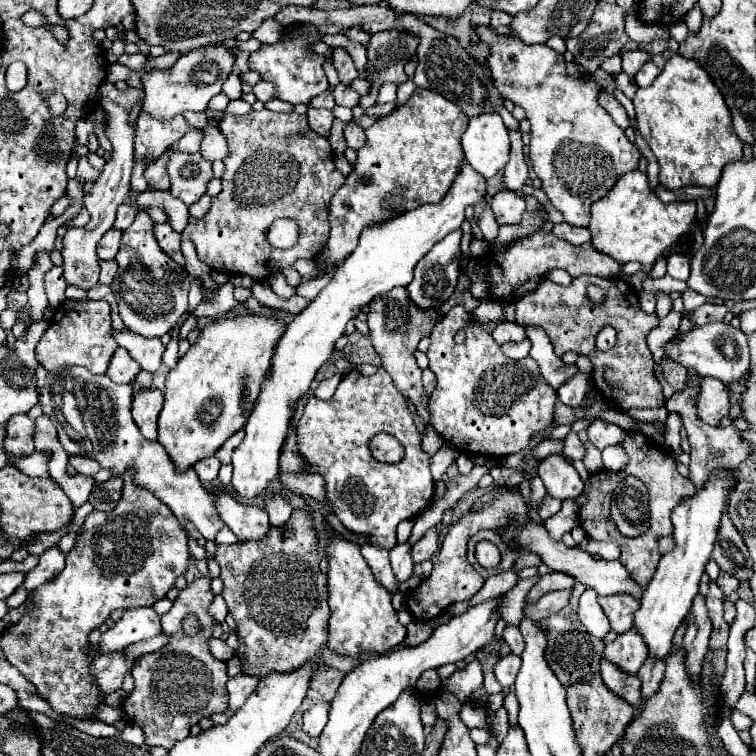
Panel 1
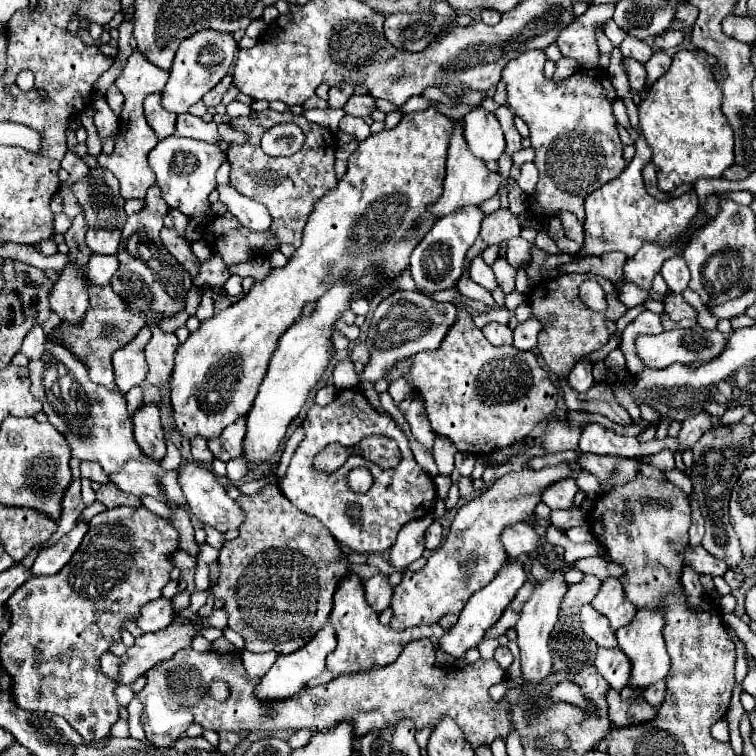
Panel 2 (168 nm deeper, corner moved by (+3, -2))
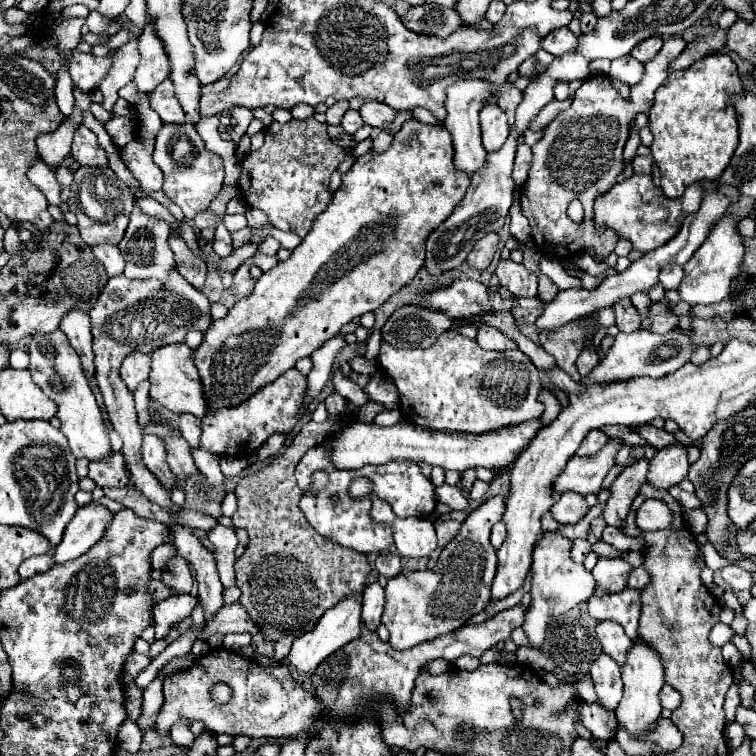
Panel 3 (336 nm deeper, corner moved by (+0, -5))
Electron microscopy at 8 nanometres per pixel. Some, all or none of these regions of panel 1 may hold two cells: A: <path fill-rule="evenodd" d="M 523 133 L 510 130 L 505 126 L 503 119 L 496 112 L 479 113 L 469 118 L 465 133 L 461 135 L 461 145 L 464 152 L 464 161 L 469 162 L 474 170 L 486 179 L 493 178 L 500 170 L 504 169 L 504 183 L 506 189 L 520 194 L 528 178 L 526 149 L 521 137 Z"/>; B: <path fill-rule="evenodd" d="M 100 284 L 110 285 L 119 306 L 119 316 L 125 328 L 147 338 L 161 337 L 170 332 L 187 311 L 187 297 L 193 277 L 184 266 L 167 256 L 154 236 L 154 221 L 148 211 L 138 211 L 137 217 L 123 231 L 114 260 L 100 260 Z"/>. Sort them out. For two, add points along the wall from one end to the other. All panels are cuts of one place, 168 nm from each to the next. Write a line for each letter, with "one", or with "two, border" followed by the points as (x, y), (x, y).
A: two, border (509, 131), (509, 154), (504, 168)
B: two, border (114, 258), (117, 269), (110, 285)

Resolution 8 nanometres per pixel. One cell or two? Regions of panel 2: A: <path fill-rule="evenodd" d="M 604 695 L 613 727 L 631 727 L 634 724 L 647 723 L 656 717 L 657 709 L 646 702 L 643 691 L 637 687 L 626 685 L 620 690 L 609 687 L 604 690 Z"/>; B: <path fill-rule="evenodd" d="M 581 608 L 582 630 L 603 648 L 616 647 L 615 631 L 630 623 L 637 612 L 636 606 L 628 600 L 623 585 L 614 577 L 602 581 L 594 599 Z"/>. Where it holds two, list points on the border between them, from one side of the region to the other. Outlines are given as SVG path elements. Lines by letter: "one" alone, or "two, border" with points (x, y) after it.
A: one
B: two, border (589, 602), (607, 619), (609, 626), (615, 630)

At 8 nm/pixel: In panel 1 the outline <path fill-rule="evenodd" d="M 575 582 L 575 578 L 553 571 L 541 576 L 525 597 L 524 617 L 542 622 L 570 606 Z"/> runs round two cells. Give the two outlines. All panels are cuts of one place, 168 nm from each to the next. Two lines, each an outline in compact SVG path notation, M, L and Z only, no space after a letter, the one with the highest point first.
M550 571L548 574L541 576L539 581L529 589L527 597L525 597L524 607L537 603L544 594L565 590L566 587L573 587L576 579L563 573Z
M566 587L565 590L544 594L537 603L524 607L524 617L542 622L542 620L545 620L552 614L559 613L561 609L570 606L573 589L573 587Z

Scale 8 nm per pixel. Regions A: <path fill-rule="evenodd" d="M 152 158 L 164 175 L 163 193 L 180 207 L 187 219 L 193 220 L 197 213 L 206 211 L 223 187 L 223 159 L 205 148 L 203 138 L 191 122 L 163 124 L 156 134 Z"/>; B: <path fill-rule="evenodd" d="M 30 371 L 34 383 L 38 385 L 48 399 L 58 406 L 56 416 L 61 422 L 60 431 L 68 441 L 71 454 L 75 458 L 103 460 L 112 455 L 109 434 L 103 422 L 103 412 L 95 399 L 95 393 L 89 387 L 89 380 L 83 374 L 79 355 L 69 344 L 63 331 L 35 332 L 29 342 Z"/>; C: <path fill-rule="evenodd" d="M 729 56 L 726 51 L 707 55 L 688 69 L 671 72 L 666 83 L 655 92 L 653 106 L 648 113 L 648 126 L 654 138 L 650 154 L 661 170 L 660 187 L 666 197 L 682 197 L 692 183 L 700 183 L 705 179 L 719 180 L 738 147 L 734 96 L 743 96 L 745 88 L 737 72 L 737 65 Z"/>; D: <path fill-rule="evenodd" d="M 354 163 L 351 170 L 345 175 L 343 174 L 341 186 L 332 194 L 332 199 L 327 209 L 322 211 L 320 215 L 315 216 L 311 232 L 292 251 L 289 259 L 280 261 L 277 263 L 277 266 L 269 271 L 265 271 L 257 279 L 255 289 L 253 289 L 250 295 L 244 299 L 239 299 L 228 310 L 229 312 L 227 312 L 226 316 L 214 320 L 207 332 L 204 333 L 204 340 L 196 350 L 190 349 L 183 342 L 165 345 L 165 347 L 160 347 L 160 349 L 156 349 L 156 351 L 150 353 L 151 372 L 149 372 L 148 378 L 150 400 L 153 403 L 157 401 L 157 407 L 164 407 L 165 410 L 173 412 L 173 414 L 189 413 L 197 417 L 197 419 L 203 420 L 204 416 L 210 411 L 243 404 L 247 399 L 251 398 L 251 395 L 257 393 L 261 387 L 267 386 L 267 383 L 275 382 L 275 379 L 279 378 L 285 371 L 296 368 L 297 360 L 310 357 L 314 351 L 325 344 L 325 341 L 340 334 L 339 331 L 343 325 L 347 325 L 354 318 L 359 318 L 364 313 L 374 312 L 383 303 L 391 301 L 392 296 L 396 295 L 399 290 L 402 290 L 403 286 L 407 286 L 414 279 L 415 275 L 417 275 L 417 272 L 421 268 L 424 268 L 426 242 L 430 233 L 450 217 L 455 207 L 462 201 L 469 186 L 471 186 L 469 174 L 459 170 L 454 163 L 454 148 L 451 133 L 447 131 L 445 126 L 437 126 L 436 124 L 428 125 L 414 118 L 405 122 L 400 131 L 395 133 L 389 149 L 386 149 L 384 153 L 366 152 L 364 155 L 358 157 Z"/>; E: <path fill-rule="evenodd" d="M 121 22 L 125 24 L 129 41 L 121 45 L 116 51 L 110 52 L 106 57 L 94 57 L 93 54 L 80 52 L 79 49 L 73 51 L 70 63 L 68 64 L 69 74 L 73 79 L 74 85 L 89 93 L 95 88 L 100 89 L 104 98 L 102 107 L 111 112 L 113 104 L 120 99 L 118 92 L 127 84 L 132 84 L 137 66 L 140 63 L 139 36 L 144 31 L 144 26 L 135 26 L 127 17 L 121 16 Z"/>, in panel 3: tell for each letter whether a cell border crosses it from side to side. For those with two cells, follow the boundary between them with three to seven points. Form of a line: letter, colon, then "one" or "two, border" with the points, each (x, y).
A: one
B: one
C: one
D: two, border (194, 350), (194, 366), (200, 377), (209, 411)
E: two, border (109, 55), (110, 67), (97, 87)

